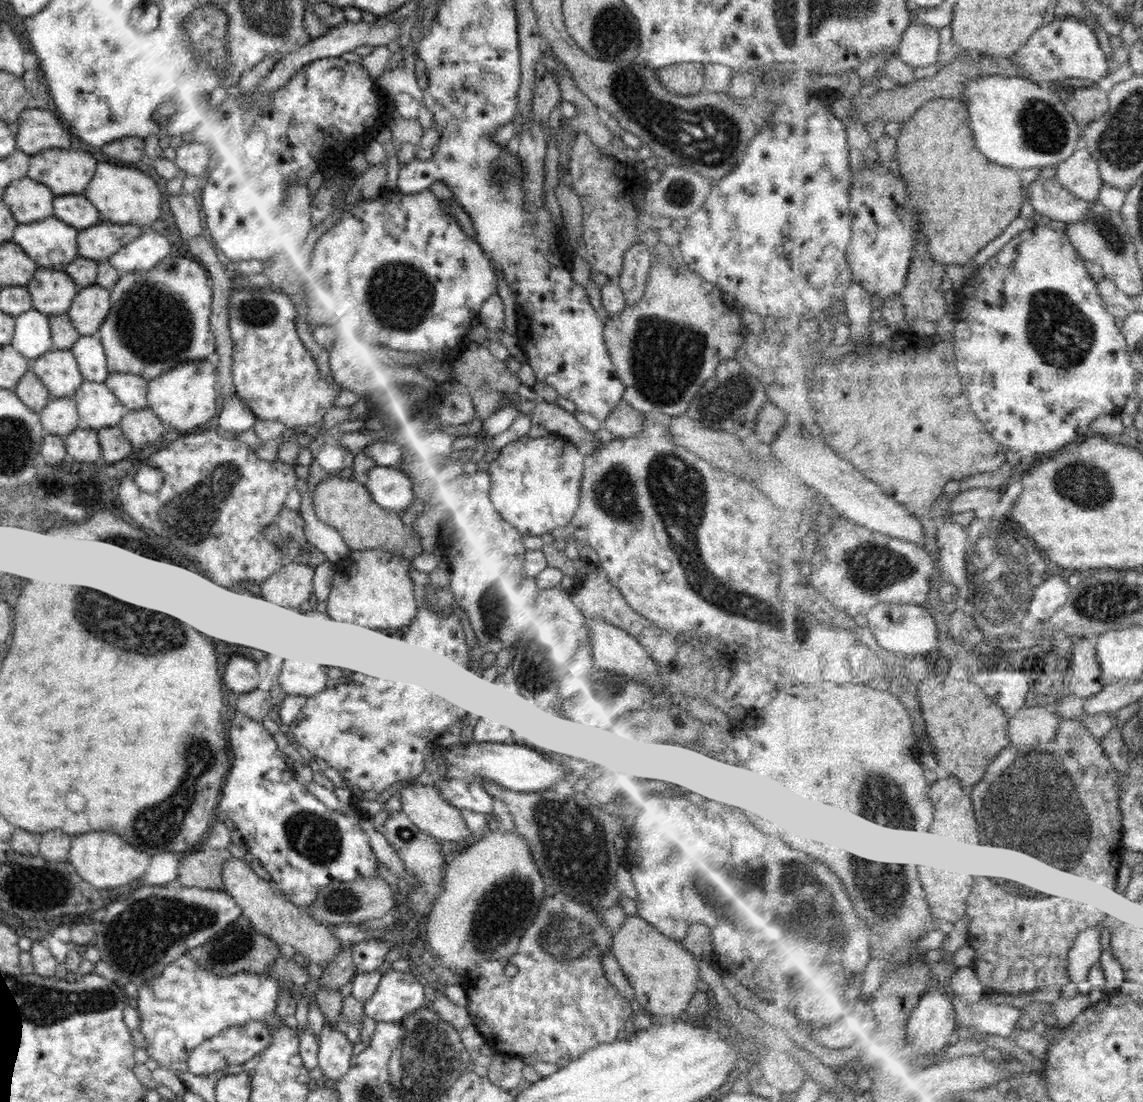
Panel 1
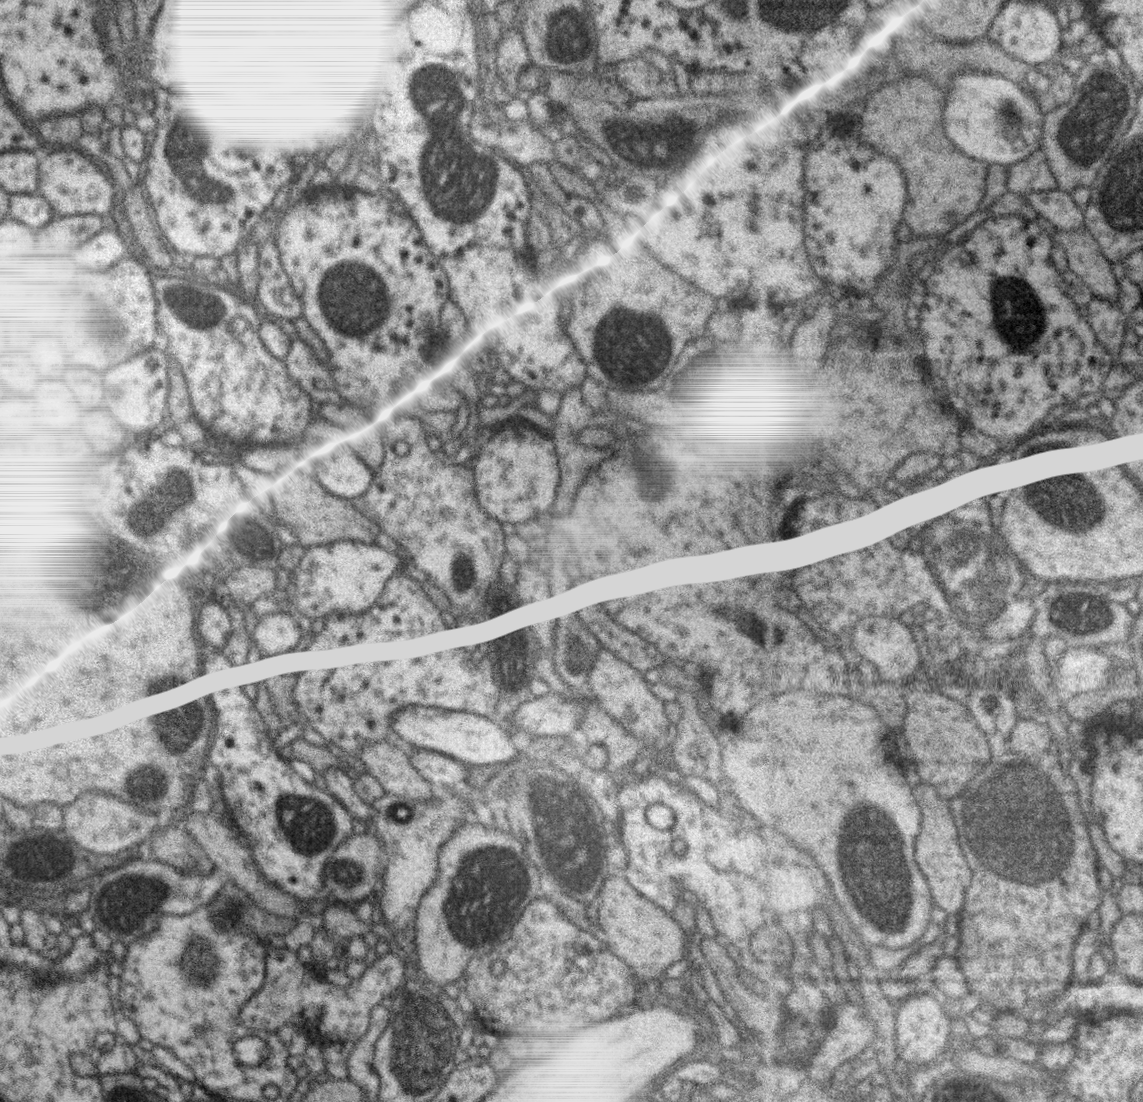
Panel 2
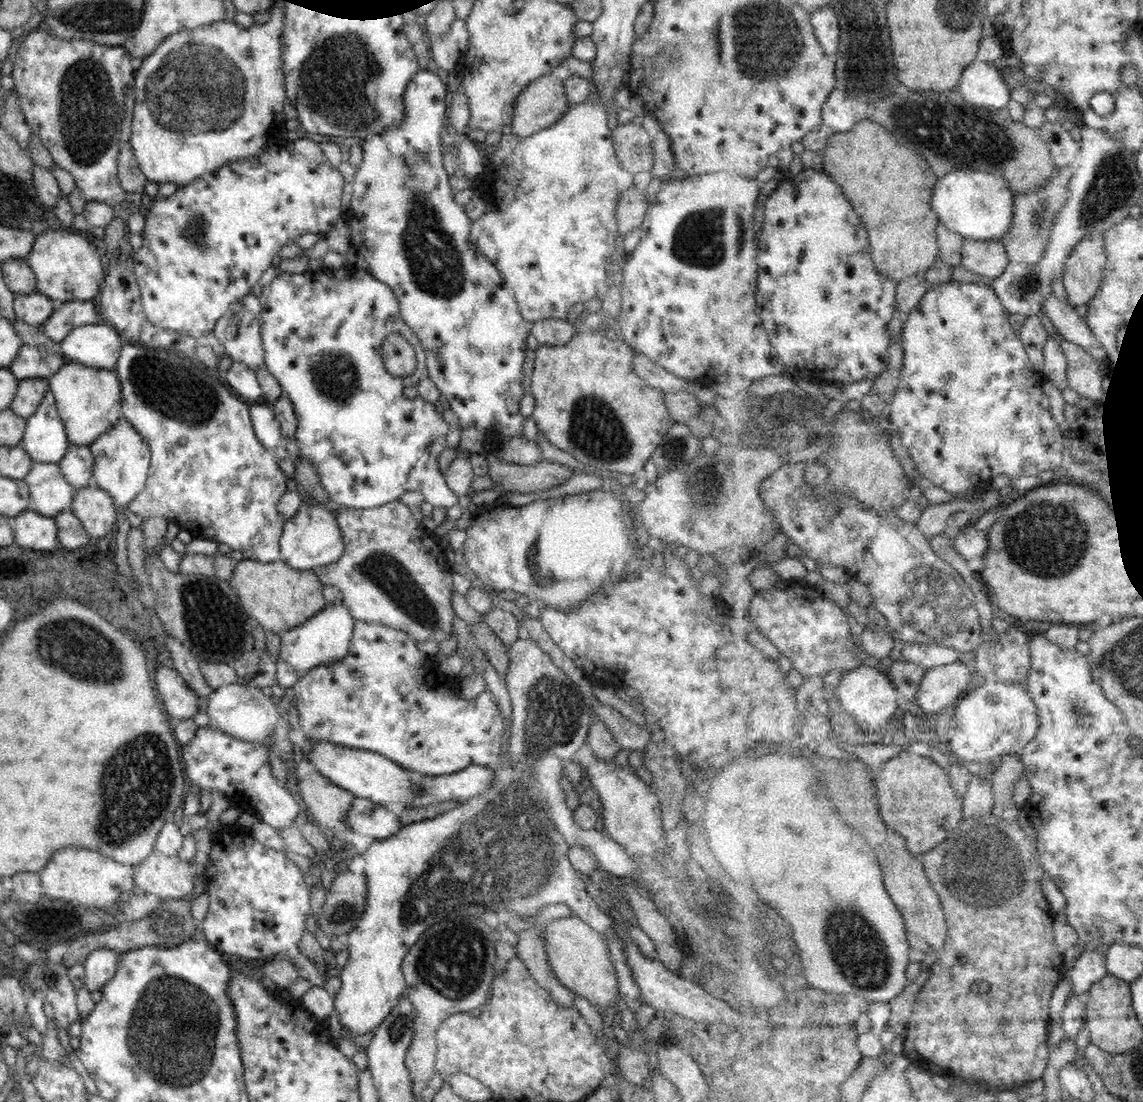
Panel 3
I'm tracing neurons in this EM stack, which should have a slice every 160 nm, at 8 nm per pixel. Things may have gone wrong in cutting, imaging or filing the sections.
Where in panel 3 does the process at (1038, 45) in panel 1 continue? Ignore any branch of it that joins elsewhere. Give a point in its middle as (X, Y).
(983, 83)

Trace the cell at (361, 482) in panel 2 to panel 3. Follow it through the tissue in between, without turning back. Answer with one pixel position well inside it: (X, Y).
(312, 538)

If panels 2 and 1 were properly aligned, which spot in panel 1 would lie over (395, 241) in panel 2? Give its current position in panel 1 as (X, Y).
(440, 235)

